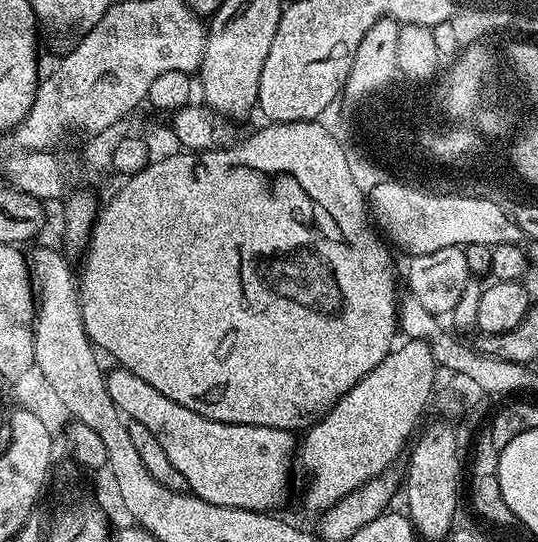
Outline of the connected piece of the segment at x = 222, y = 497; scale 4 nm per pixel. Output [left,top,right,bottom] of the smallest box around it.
[105,369,295,512]

